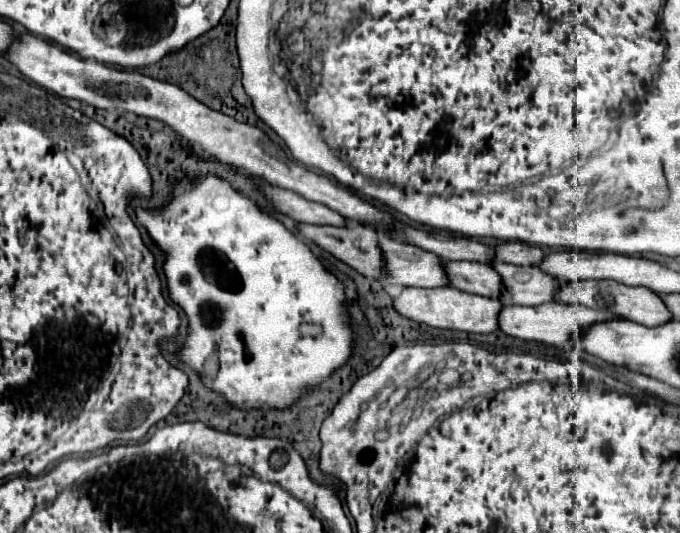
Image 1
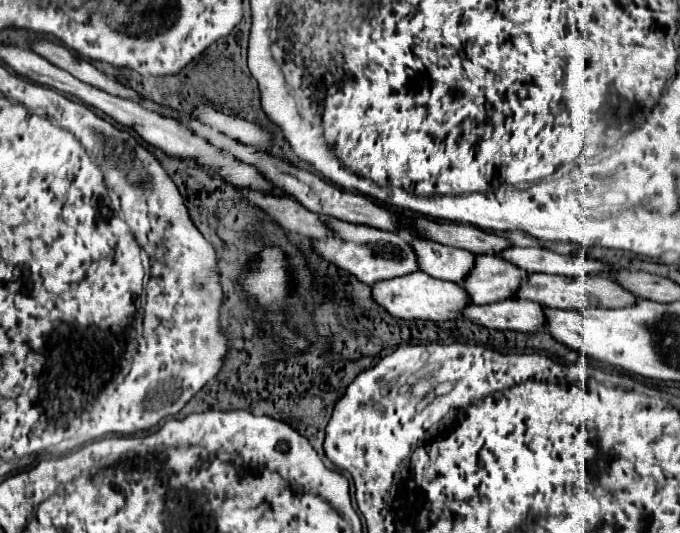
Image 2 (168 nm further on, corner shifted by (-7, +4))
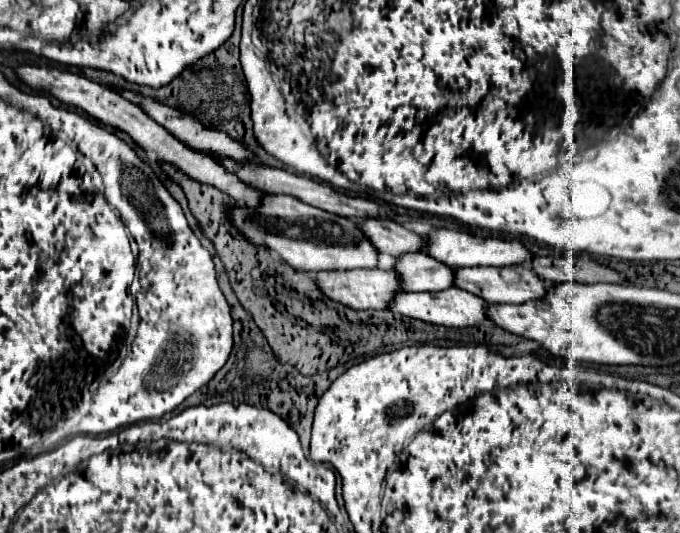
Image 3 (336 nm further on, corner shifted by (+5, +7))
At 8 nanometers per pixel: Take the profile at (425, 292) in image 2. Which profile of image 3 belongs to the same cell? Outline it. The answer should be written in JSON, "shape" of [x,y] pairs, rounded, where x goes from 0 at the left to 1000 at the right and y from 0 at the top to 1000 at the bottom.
{"shape":[[[547,503],[547,507],[497,507],[497,510],[465,510],[462,514],[465,537],[474,544],[474,552],[485,563],[494,563],[503,574],[512,574],[518,582],[565,582],[571,578],[571,563],[576,563],[576,555],[582,548],[588,548],[585,540],[585,522],[576,507],[562,507],[562,503]]]}

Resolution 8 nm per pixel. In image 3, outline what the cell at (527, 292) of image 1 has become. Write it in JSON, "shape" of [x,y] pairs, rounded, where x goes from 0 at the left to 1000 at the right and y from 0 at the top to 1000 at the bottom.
{"shape":[[[621,473],[588,477],[576,507],[594,548],[644,548],[665,537],[665,503],[621,480]]]}

